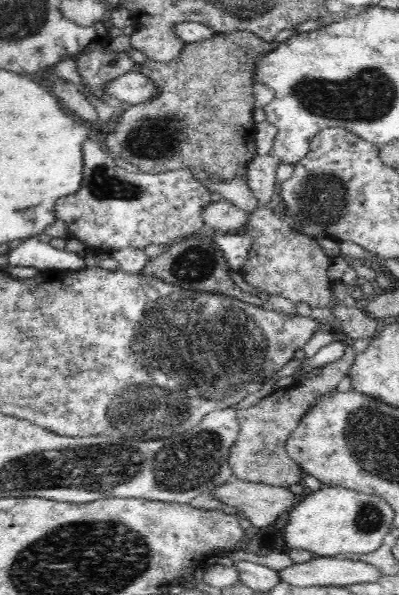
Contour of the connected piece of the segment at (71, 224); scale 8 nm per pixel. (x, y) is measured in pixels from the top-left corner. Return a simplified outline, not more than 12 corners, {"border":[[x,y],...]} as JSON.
{"border":[[95,137],[56,202],[69,237],[110,256],[197,236],[191,170],[126,172]]}

